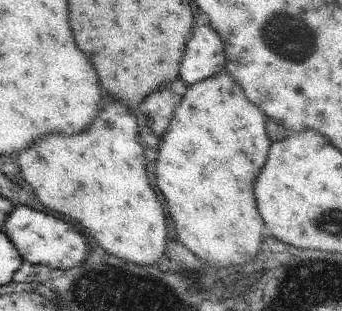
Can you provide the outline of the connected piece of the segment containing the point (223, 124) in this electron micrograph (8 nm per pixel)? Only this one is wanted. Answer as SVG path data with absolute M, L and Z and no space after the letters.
M223 71L187 88L172 116L174 118L170 120L156 150L154 184L168 202L176 236L200 260L210 260L210 264L218 264L218 268L246 264L246 260L256 256L262 244L262 232L268 232L254 200L254 180L266 162L268 148L272 146L266 134L266 114L252 104L230 74Z

